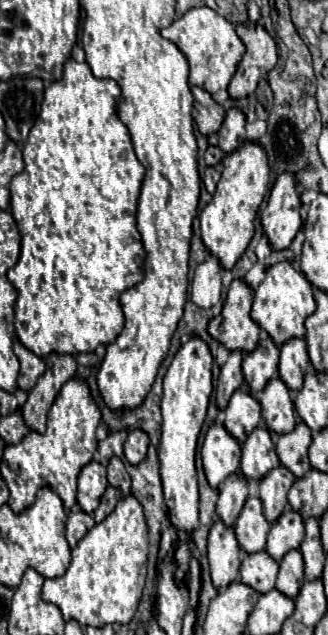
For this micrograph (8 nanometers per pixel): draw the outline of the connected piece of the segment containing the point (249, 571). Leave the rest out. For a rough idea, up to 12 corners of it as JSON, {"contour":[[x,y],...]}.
{"contour":[[265,550],[245,554],[241,582],[263,594],[279,564]]}

